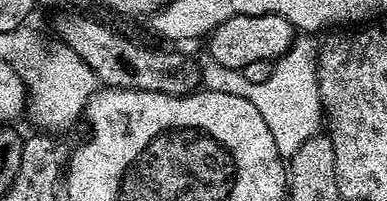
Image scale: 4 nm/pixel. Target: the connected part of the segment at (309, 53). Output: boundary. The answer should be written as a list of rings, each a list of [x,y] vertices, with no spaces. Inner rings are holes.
[[[298,37],[294,44],[282,54],[286,58],[286,99],[274,99],[274,133],[272,141],[276,141],[276,149],[283,157],[289,157],[304,145],[313,135],[319,134],[324,123],[324,112],[320,101],[320,89],[318,88],[318,52],[319,44],[313,43],[313,38]]]

